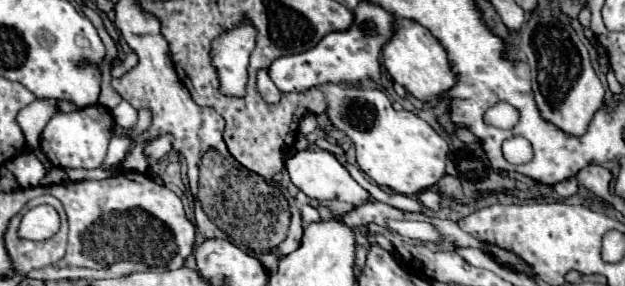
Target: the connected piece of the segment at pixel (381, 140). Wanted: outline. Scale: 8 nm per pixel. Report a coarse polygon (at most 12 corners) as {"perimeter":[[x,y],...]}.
{"perimeter":[[320,85],[372,181],[418,195],[448,147],[382,89]]}

